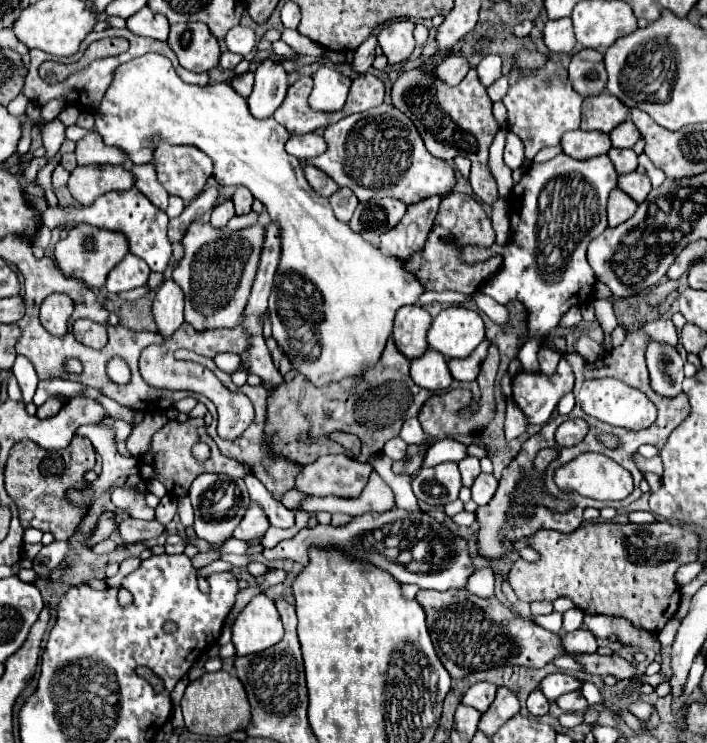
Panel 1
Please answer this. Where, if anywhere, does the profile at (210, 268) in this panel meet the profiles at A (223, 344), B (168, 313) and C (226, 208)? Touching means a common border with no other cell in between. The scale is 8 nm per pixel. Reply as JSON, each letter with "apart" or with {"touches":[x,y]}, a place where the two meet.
{"A":{"touches":[210,329]},"B":{"touches":[183,297]},"C":{"touches":[215,226]}}

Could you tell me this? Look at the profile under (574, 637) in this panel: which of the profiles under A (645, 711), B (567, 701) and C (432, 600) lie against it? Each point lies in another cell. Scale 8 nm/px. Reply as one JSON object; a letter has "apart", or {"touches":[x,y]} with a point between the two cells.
{"A":"apart","B":"apart","C":{"touches":[561,645]}}

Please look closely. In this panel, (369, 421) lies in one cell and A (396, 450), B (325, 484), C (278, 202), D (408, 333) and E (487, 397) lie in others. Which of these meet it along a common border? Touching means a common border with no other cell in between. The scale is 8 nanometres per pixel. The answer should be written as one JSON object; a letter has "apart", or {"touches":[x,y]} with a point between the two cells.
{"A":{"touches":[387,442]},"B":{"touches":[322,455]},"C":{"touches":[345,378]},"D":{"touches":[398,349]},"E":{"touches":[423,405]}}

